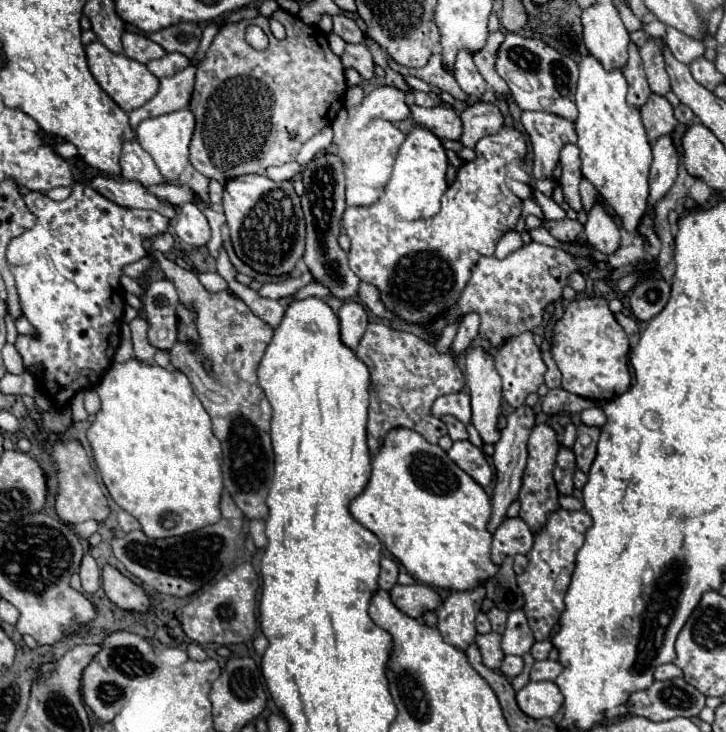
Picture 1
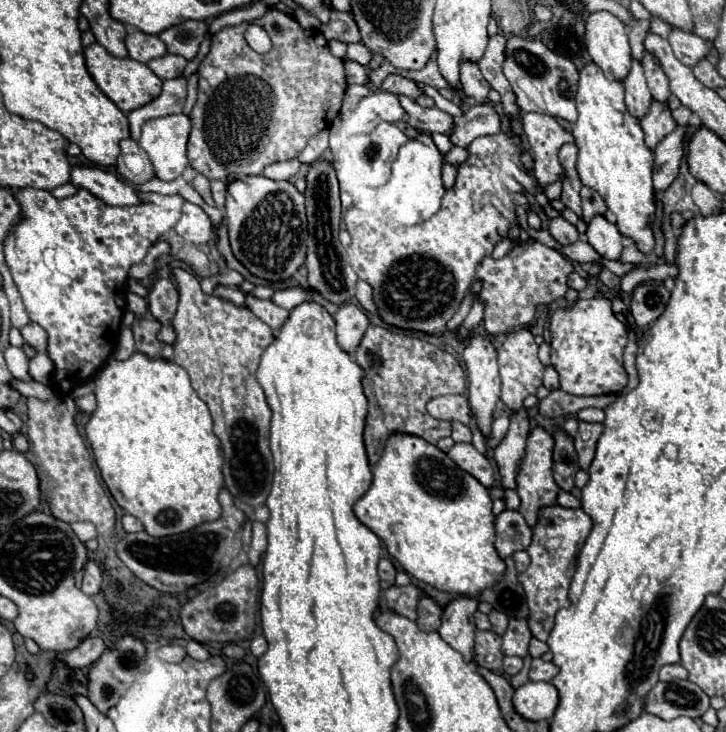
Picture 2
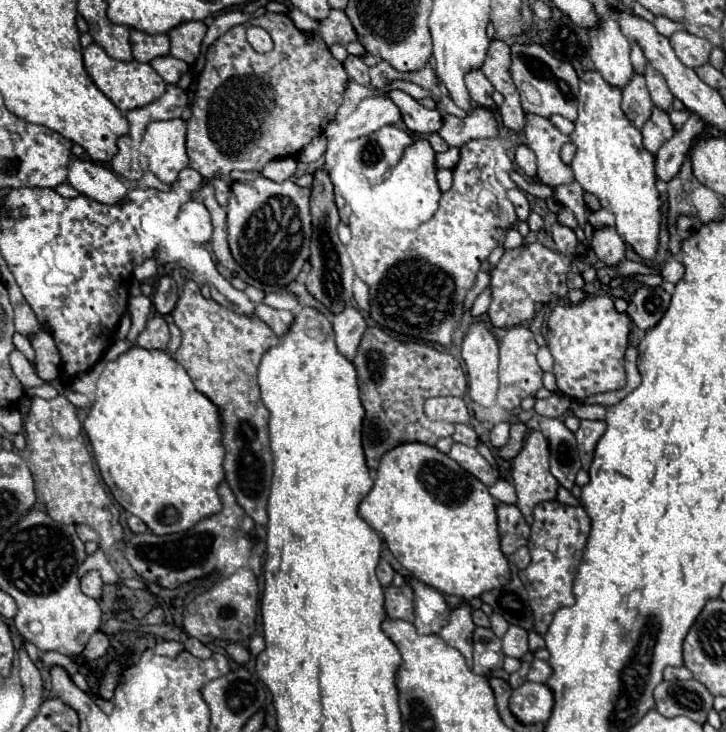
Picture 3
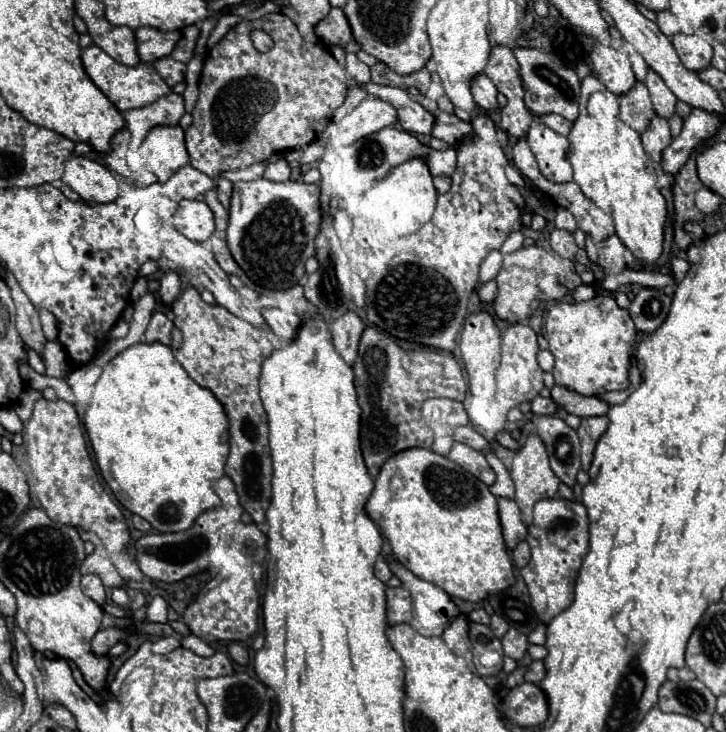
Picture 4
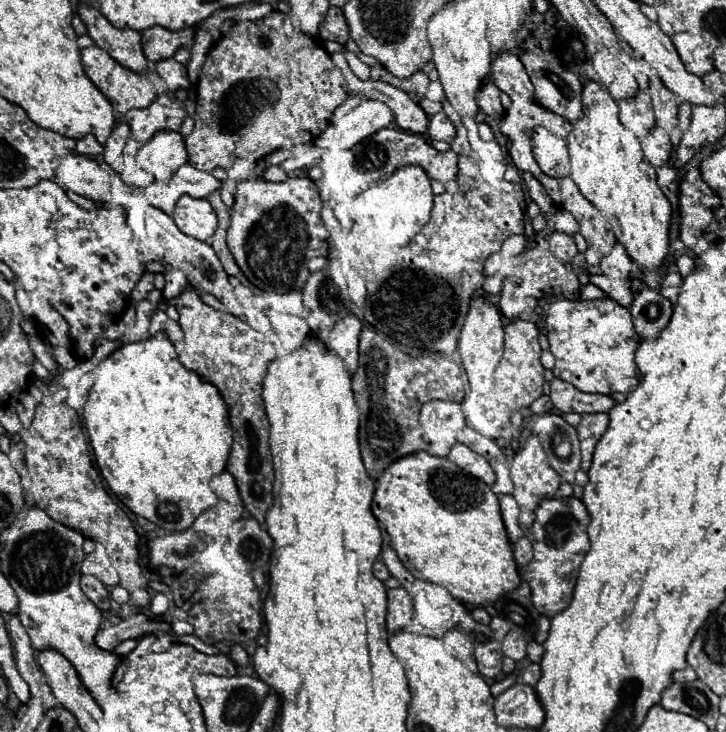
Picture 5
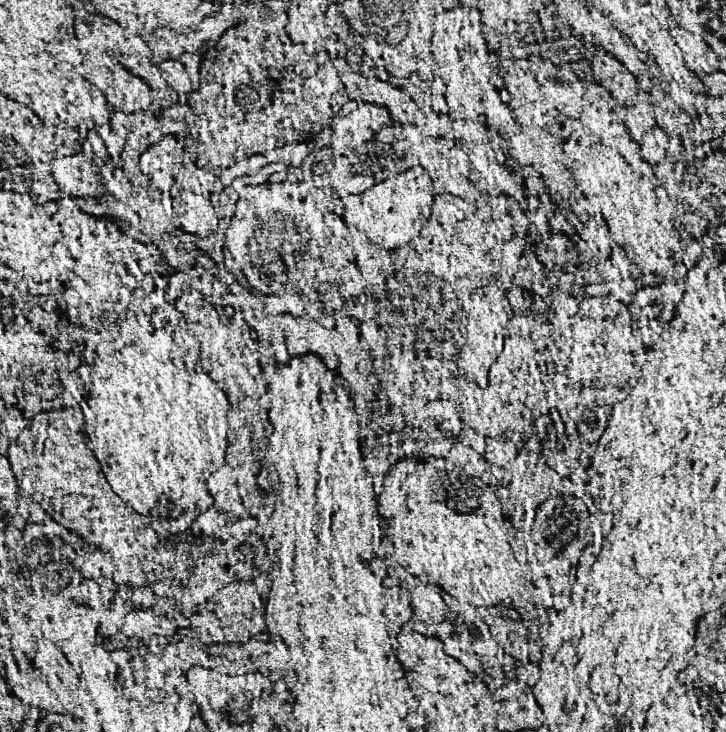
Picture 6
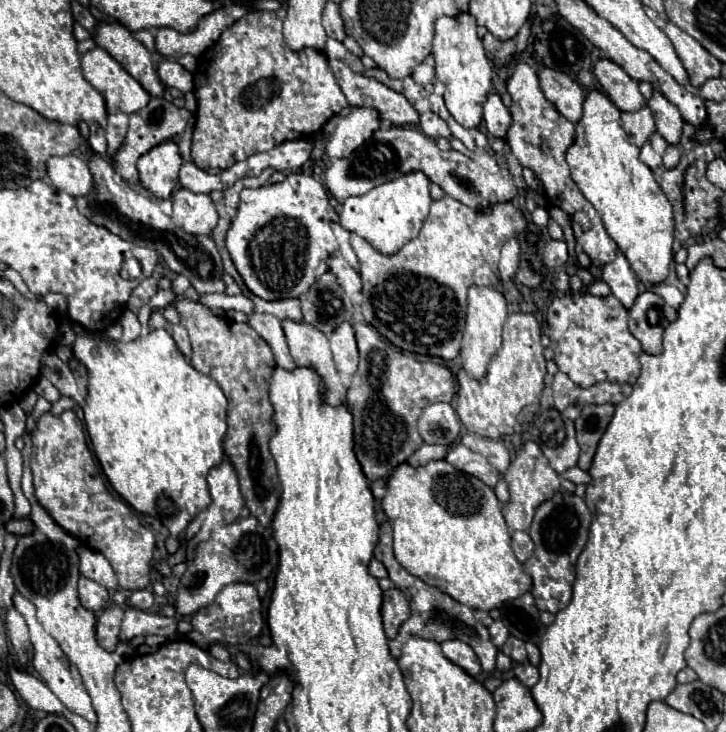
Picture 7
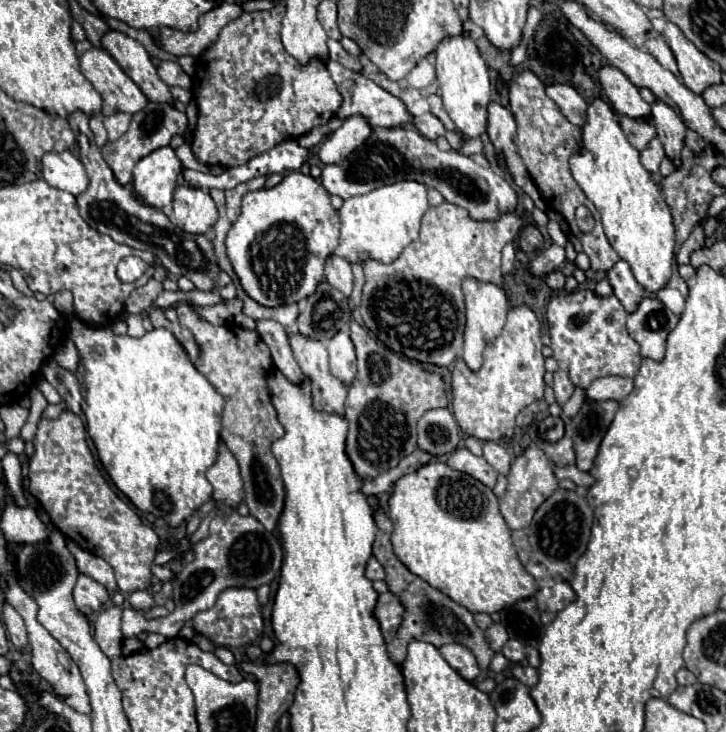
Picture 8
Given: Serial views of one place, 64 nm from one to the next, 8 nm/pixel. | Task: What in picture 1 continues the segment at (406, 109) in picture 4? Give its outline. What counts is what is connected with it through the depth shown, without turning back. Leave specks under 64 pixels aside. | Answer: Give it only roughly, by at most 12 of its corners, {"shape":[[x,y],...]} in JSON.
{"shape":[[436,104],[410,106],[414,120],[446,140],[462,136],[460,114]]}

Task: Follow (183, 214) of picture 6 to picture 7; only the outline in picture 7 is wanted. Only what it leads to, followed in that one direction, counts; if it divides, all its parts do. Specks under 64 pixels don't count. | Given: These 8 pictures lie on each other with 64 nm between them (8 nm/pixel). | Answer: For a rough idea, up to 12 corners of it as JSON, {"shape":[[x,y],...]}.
{"shape":[[172,192],[172,222],[212,234],[218,212],[208,194]]}

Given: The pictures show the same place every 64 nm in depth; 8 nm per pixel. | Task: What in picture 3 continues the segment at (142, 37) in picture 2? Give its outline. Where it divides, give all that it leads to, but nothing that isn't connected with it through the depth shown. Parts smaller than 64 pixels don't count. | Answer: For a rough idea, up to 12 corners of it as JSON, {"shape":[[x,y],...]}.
{"shape":[[130,32],[132,56],[138,62],[166,56],[166,34]]}

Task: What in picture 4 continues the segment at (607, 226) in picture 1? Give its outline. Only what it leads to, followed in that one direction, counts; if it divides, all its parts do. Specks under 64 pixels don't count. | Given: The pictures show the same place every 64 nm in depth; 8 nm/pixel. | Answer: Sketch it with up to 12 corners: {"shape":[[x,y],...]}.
{"shape":[[616,234],[598,250],[598,264],[606,272],[626,268],[626,246]]}

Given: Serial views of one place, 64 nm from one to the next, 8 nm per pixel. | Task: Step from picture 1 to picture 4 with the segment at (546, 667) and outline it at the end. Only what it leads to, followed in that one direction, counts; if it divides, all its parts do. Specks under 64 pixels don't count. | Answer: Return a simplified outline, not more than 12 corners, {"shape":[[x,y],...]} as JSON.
{"shape":[[534,660],[526,672],[526,682],[540,684],[546,676],[542,660]]}

